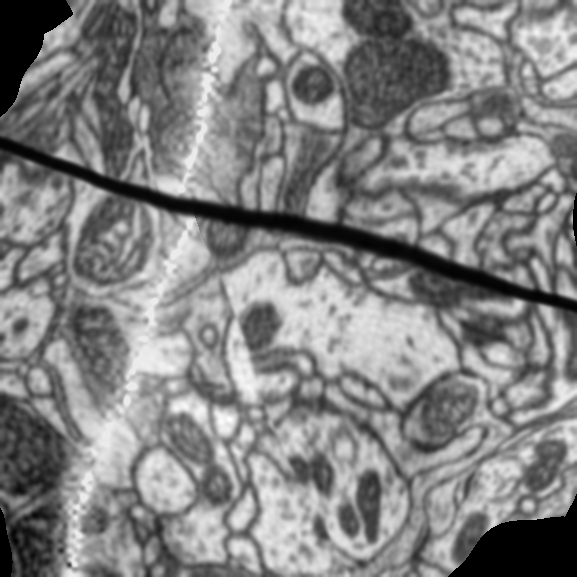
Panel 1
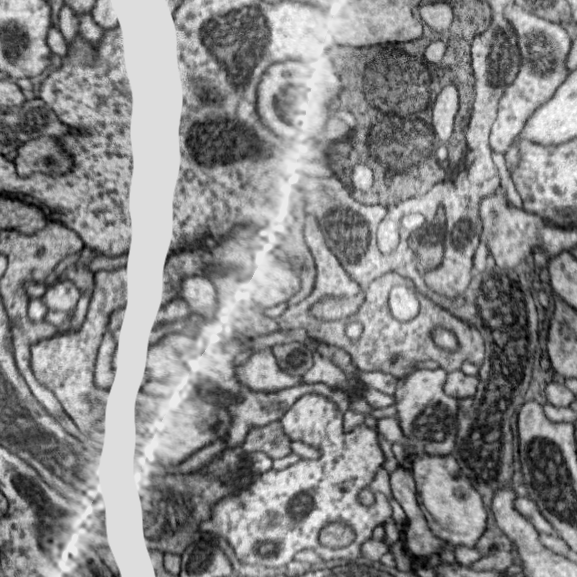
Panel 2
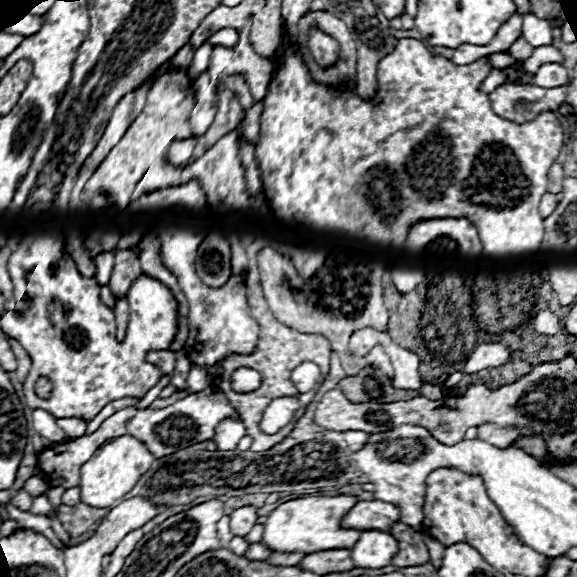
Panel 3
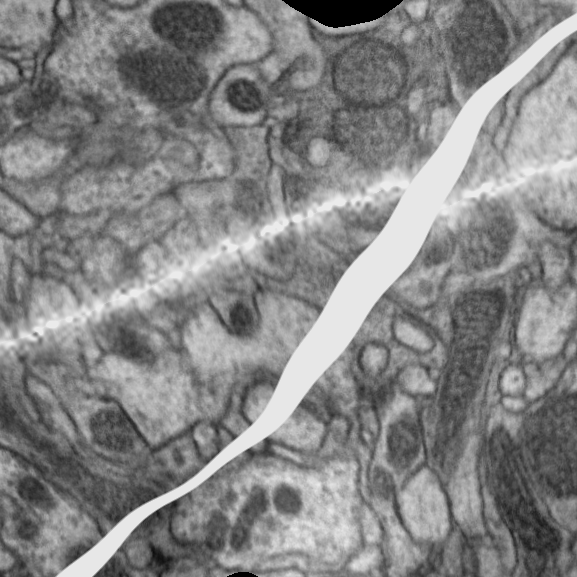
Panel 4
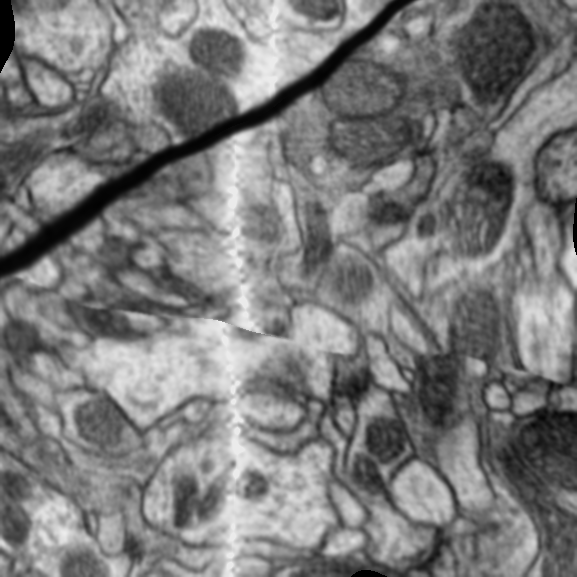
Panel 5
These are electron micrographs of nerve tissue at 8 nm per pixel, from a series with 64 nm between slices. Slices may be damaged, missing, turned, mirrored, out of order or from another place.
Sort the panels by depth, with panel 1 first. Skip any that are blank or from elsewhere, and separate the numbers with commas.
1, 5, 4, 3, 2

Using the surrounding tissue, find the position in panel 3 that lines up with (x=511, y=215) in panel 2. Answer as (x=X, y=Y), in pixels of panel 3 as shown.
(x=413, y=466)

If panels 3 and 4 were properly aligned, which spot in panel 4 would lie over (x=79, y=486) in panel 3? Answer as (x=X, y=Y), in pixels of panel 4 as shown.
(x=428, y=549)

